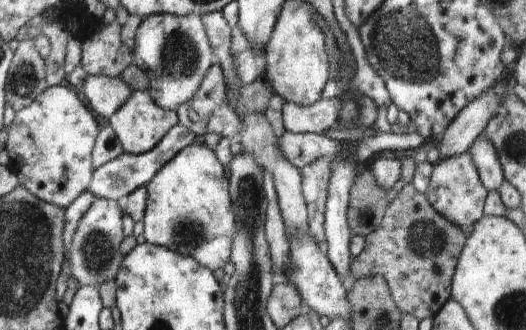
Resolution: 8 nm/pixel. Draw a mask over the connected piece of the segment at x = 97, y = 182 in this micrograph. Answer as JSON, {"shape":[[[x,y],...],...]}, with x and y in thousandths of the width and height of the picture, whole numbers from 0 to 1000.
{"shape":[[[337,373],[316,406],[306,427],[287,455],[270,467],[243,467],[230,461],[219,482],[205,488],[186,506],[175,524],[165,576],[183,600],[200,600],[221,612],[232,612],[251,579],[262,567],[278,564],[295,527],[340,464],[350,445],[365,436],[373,409]]]}

